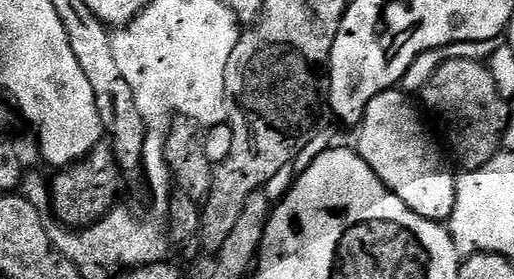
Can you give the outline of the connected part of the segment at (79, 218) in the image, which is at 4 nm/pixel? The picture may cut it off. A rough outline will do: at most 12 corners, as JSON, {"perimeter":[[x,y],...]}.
{"perimeter":[[101,140],[50,182],[55,221],[73,230],[117,209],[126,182]]}

